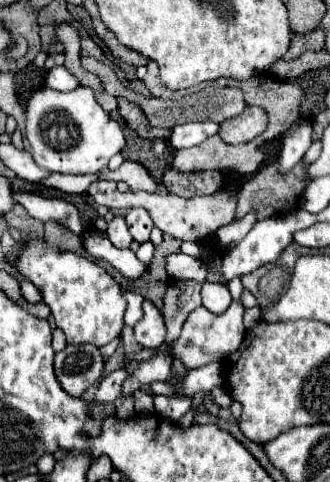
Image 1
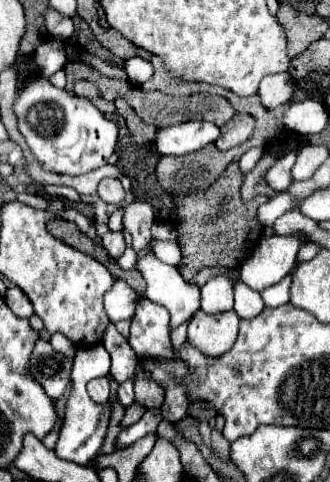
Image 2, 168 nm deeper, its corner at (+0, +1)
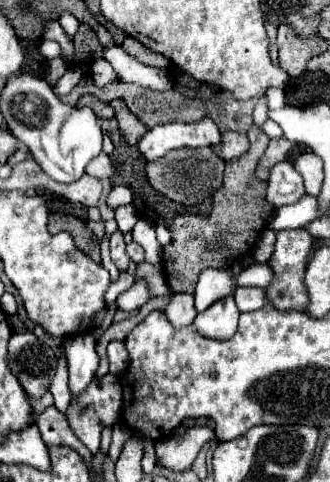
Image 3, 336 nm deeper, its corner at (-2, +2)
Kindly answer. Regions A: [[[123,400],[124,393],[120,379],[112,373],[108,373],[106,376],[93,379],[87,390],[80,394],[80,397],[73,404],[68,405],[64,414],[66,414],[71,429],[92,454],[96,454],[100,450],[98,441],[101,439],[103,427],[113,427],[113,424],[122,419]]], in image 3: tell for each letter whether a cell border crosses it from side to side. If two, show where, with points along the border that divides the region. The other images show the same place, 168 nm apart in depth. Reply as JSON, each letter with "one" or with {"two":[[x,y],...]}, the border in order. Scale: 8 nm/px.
{"A":"one"}

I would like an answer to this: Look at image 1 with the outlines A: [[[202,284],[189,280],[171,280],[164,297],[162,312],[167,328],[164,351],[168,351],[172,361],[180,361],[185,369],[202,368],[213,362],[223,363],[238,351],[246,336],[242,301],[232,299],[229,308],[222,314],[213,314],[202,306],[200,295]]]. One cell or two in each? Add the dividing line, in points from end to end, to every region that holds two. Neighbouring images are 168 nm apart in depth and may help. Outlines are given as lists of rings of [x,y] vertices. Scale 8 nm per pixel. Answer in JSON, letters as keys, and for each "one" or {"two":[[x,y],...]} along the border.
{"A":{"two":[[201,305],[195,307],[186,316],[177,337],[165,344]]}}

